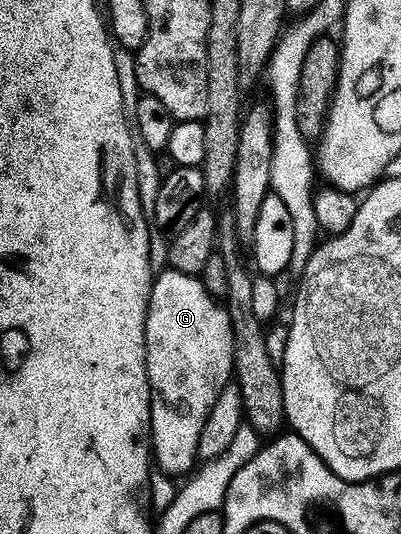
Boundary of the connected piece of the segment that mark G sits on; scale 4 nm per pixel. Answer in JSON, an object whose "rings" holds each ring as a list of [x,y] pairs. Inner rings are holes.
{"rings":[[[164,269],[152,281],[144,336],[152,390],[150,451],[160,471],[184,477],[198,463],[198,437],[202,437],[214,401],[234,375],[230,317],[197,276]]]}

